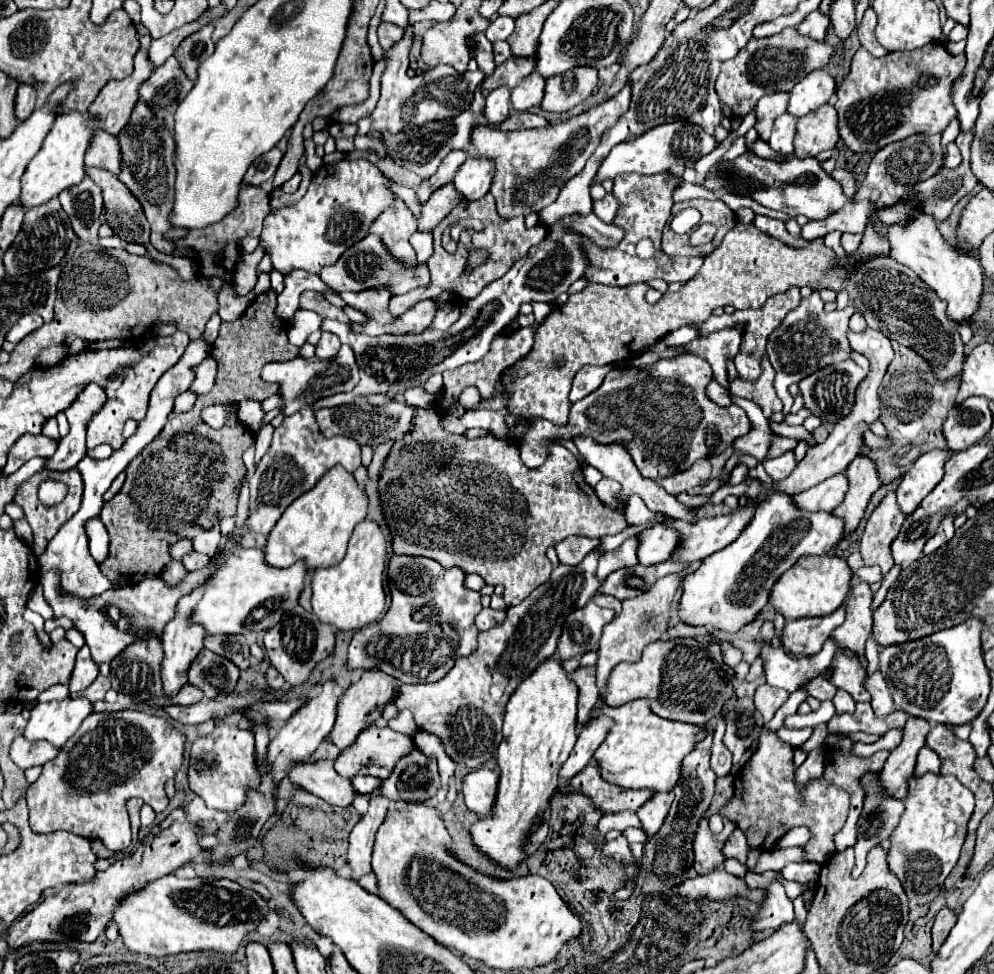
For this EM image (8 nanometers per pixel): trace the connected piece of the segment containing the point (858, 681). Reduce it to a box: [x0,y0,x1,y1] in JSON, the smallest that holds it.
[826,652,870,702]

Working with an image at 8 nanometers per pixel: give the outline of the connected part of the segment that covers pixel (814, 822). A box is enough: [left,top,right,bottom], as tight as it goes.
[722,734,848,864]

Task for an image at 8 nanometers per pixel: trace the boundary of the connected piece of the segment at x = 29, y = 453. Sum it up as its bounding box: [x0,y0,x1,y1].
[2,434,56,476]

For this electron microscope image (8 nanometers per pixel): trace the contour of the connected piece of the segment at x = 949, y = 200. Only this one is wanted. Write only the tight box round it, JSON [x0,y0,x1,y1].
[902,132,978,222]

